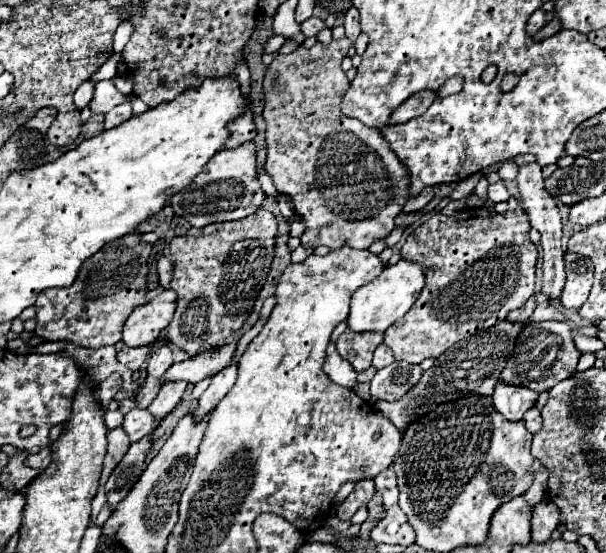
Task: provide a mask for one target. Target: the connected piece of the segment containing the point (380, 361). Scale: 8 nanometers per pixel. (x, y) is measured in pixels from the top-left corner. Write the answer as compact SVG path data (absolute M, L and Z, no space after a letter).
M382 344L382 346L378 346L376 348L376 352L374 352L374 368L386 368L388 364L392 364L394 362L394 356L392 356L392 352L390 352L390 348L386 348L386 344Z

